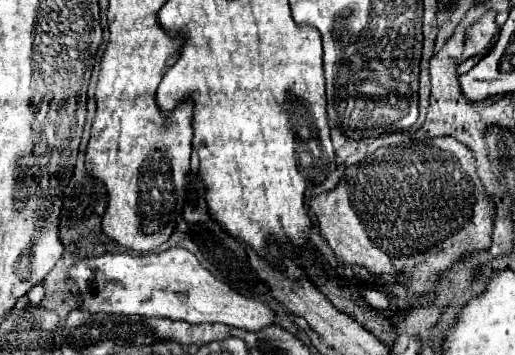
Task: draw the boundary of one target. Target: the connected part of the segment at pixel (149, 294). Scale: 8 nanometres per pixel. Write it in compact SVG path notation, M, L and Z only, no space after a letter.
M170 248L146 256L90 256L70 266L68 278L78 286L80 308L90 314L102 312L138 318L170 318L190 324L220 322L242 330L260 330L274 322L274 312L266 304L244 298L228 284L214 278L198 258L184 248Z

